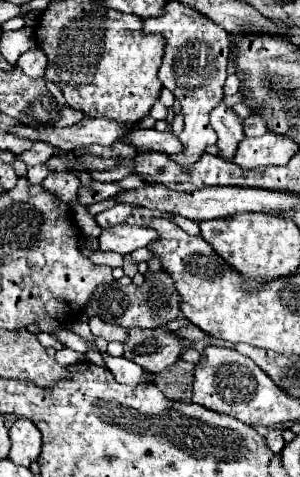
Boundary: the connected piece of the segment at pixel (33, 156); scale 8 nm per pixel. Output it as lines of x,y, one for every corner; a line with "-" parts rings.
34,142
34,146
28,152
24,152
20,158
28,166
34,166
34,164
46,164
52,156
54,156
54,146
46,146
46,142

